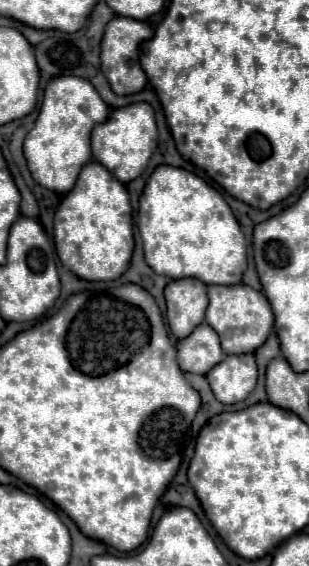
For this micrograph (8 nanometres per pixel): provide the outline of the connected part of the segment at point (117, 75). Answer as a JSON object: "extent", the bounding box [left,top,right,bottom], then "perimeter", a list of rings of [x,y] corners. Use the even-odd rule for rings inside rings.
{"extent":[102,17,154,95],"perimeter":[[[114,17],[108,25],[106,25],[106,31],[104,31],[104,37],[102,37],[102,73],[106,75],[112,91],[116,95],[132,95],[132,93],[138,93],[144,89],[146,85],[146,75],[140,67],[140,61],[138,61],[138,47],[142,41],[150,39],[154,35],[152,27],[144,21],[136,21],[136,19],[128,19],[128,17]]]}

